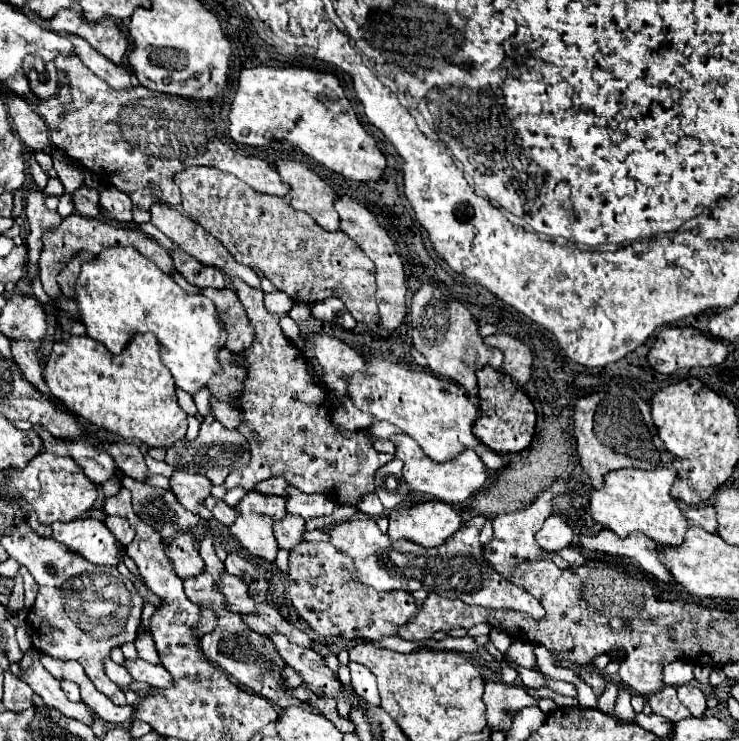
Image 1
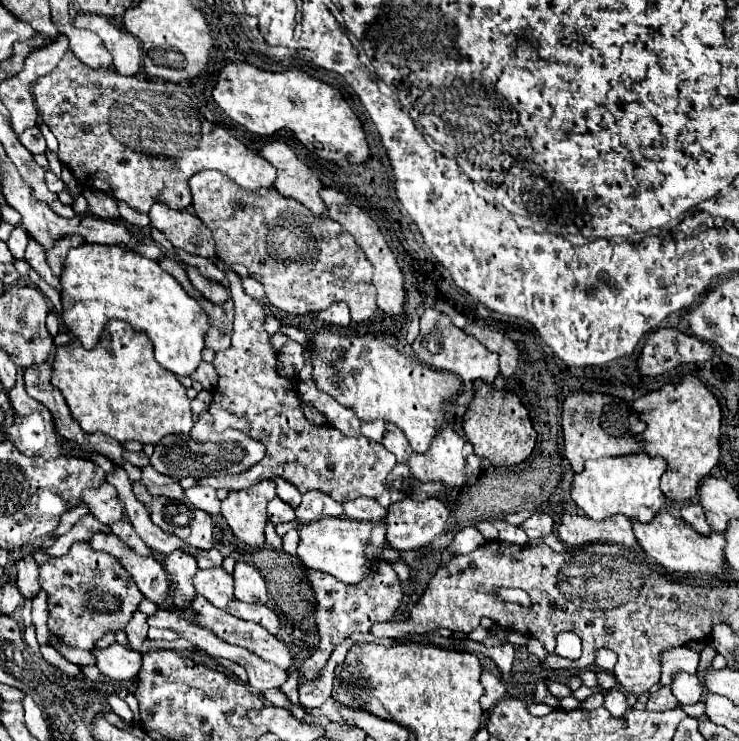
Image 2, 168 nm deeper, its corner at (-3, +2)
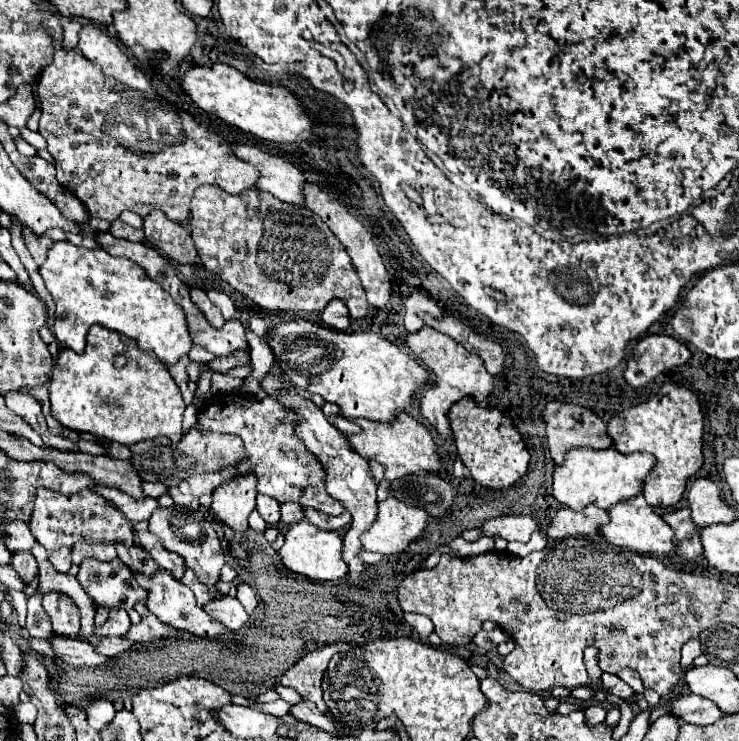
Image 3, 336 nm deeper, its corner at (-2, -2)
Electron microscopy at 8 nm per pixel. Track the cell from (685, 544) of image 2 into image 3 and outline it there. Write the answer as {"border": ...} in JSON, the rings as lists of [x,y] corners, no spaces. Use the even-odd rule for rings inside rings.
{"border":[[[642,495],[634,497],[634,499],[622,499],[622,503],[616,503],[614,507],[608,509],[608,517],[610,521],[600,529],[600,535],[618,547],[626,547],[634,553],[652,553],[652,555],[668,555],[674,551],[674,531],[664,523],[664,519],[660,519],[654,509],[646,503],[646,499]]]}

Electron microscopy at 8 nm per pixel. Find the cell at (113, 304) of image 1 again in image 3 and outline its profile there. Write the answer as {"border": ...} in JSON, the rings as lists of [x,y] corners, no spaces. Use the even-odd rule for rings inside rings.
{"border":[[[58,241],[52,243],[38,273],[56,303],[52,333],[62,347],[83,353],[88,329],[94,323],[132,337],[140,349],[154,351],[166,365],[176,363],[192,347],[182,307],[126,257],[112,257],[102,249],[86,249],[68,241]]]}

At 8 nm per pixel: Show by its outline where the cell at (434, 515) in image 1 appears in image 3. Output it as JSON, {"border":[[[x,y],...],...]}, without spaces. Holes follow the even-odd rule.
{"border":[[[388,497],[378,503],[378,515],[362,535],[362,549],[380,555],[398,555],[424,531],[428,517],[426,511]]]}

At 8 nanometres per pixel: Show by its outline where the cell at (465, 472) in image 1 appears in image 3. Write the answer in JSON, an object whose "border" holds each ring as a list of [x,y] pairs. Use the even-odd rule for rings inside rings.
{"border":[[[398,413],[394,417],[394,423],[374,423],[370,419],[352,419],[352,421],[360,425],[362,431],[346,433],[350,449],[368,461],[376,461],[384,465],[386,481],[394,481],[394,479],[400,479],[404,475],[418,473],[418,471],[436,471],[440,467],[440,457],[436,453],[436,443],[434,443],[432,433],[408,413]]]}

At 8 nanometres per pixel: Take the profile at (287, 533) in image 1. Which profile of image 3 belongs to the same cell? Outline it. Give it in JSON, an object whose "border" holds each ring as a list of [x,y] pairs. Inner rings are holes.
{"border":[[[256,495],[256,509],[268,525],[276,525],[280,521],[280,503],[268,495]]]}

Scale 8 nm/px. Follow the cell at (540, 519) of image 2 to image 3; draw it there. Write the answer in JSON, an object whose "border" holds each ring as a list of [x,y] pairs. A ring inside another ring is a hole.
{"border":[[[504,515],[504,517],[494,517],[484,521],[480,527],[482,535],[486,537],[502,537],[508,543],[510,541],[520,541],[526,543],[530,535],[538,529],[538,521],[526,515]]]}

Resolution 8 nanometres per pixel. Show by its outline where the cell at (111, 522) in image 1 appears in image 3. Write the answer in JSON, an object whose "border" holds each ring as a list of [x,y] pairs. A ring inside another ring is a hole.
{"border":[[[118,545],[116,547],[118,551],[118,559],[122,563],[126,563],[132,571],[136,573],[142,573],[142,575],[154,575],[154,571],[158,571],[158,565],[150,559],[150,555],[146,555],[146,551],[142,551],[142,547],[134,545],[134,547],[124,547],[124,545]]]}

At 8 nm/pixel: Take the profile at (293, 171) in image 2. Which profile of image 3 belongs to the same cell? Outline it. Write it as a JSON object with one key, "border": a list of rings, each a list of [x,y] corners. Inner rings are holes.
{"border":[[[236,143],[232,145],[232,155],[238,159],[254,165],[260,171],[260,177],[256,181],[258,191],[272,193],[280,201],[286,203],[296,203],[302,205],[302,185],[304,185],[304,175],[300,169],[284,161],[282,157],[268,155],[260,151],[258,147]]]}

